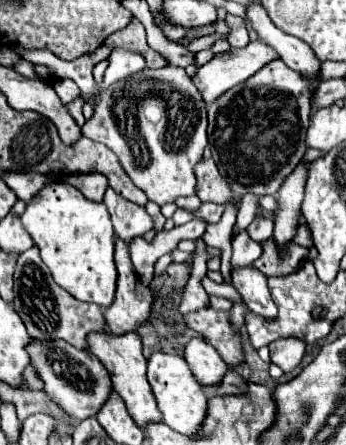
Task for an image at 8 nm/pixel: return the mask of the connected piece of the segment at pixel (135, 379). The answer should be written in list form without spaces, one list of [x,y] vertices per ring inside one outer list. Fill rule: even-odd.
[[[93,331],[87,335],[89,351],[97,355],[97,359],[105,365],[111,375],[113,389],[123,397],[131,417],[139,427],[145,427],[149,421],[161,421],[159,409],[155,407],[155,397],[151,395],[151,387],[147,383],[147,359],[143,357],[143,343],[137,331],[129,331],[123,335],[107,333],[107,331]]]

